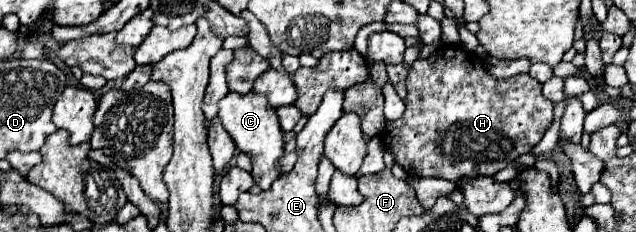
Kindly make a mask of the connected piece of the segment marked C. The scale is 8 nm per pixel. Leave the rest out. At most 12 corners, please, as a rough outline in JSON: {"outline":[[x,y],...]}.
{"outline":[[229,92],[219,118],[269,190],[283,130],[267,96]]}

